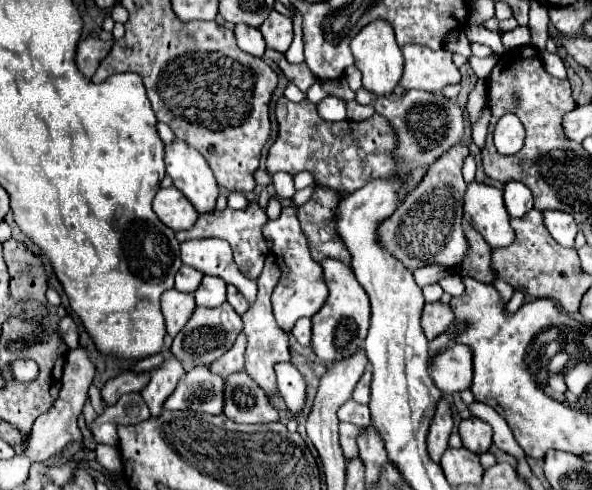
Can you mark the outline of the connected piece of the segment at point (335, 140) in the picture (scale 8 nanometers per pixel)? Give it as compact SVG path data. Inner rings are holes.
M280 97L276 101L276 121L278 121L278 137L272 143L268 157L266 157L268 175L286 171L294 177L300 171L308 171L308 173L312 173L312 177L318 185L326 185L326 187L340 191L342 195L344 193L348 195L348 193L364 187L367 180L371 180L371 178L390 179L390 175L396 171L396 163L392 159L392 151L396 147L396 135L394 135L392 127L388 125L388 121L380 115L374 115L360 123L356 123L356 121L324 123L316 113L316 105L310 103L308 99L302 99L300 103L292 103L286 97Z

